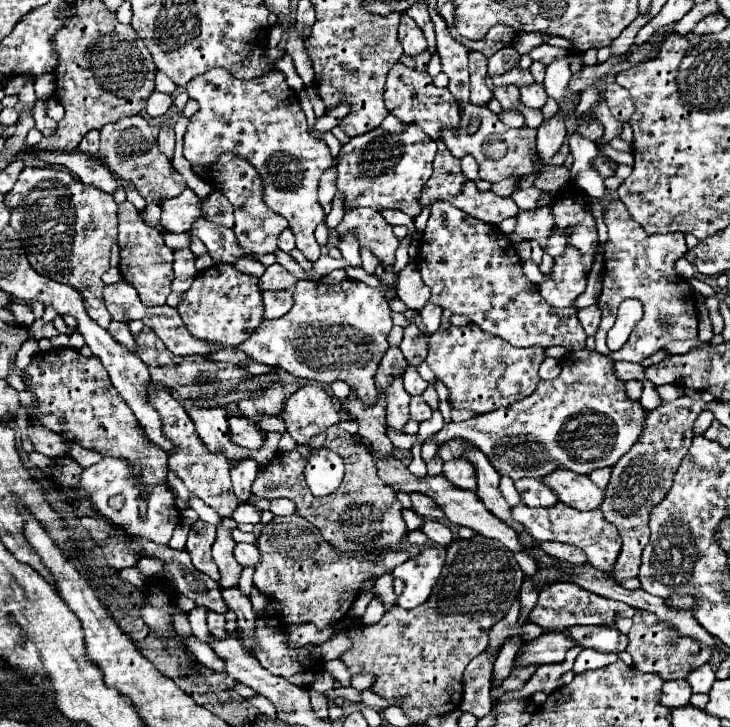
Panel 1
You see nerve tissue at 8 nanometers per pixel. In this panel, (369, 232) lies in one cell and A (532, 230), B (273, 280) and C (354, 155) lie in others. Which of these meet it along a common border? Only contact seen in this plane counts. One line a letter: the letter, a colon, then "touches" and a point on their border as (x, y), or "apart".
A: apart
B: apart
C: touches (366, 206)

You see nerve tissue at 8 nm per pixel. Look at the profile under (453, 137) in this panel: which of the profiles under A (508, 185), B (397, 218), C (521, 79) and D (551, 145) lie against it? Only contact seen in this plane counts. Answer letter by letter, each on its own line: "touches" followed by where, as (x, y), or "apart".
A: touches (503, 179)
B: apart
C: apart
D: touches (536, 142)

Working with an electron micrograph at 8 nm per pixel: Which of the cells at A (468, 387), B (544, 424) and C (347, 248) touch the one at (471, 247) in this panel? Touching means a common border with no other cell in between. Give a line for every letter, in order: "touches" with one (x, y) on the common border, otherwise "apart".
A: touches (505, 339)
B: touches (576, 349)
C: apart

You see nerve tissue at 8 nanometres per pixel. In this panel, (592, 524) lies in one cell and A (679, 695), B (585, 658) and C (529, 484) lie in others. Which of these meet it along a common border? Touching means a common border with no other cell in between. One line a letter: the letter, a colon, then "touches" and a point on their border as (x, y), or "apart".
A: apart
B: apart
C: touches (539, 507)

